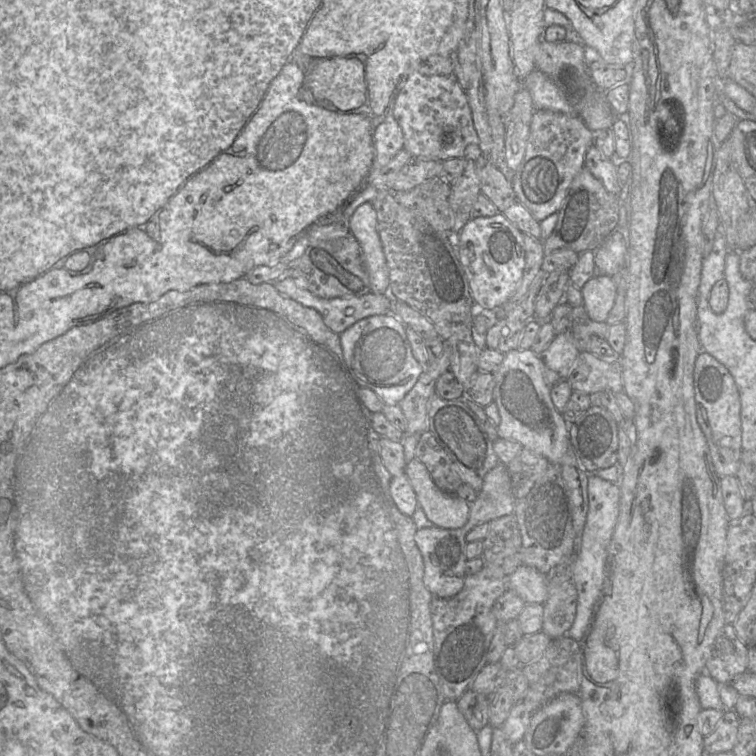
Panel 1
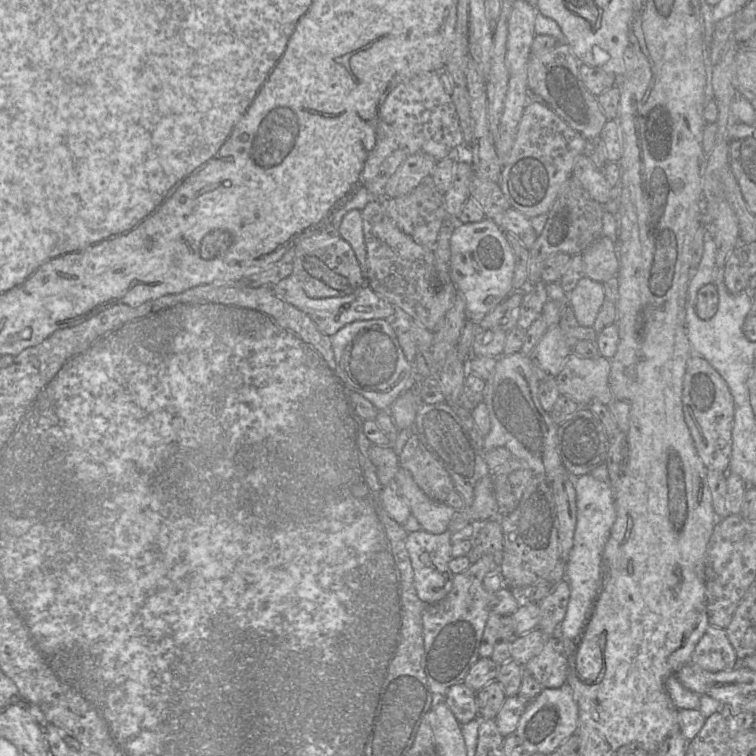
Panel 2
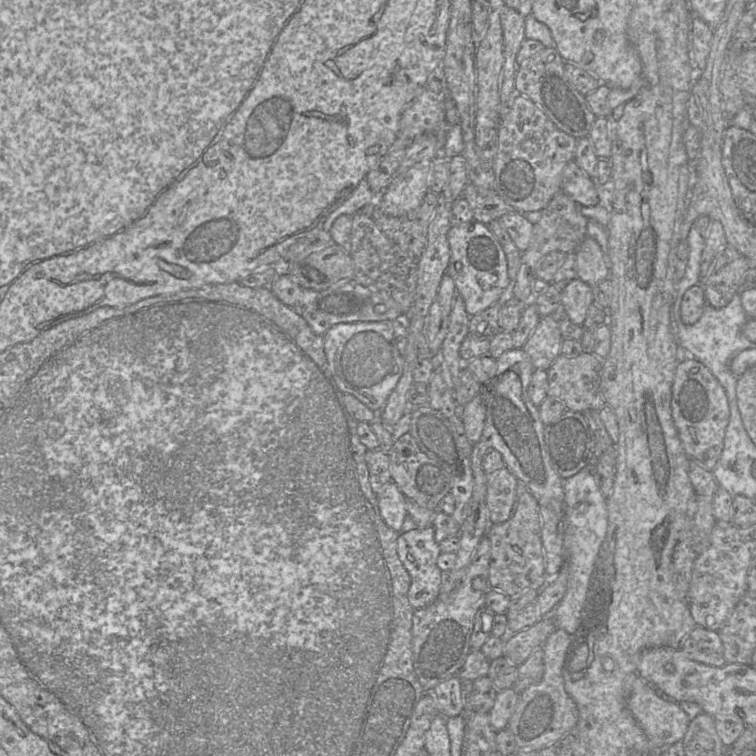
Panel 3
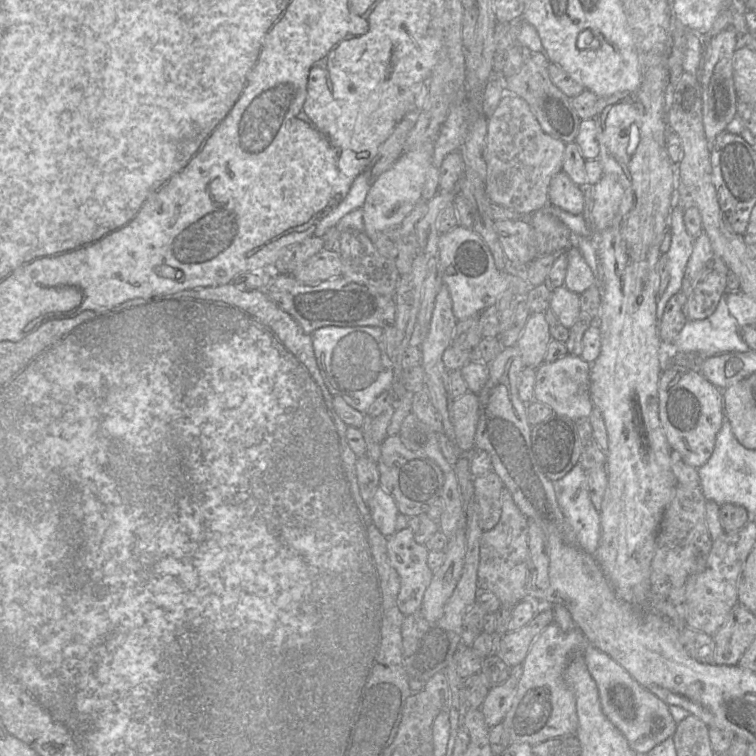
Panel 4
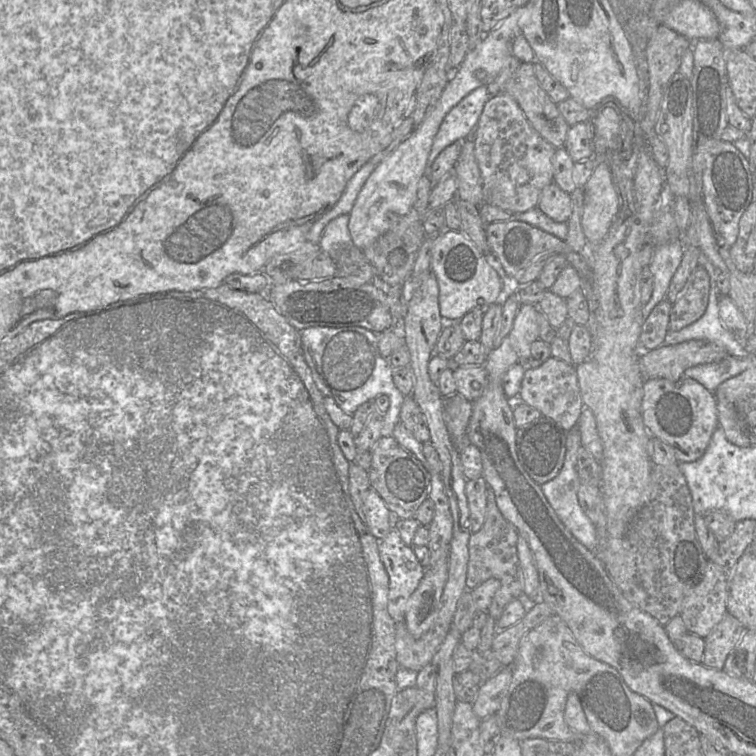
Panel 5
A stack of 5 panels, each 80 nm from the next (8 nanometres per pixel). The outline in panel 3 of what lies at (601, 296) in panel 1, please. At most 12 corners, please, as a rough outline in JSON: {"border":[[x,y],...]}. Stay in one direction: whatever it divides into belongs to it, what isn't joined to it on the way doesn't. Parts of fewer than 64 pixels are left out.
{"border":[[574,279],[560,290],[561,306],[582,326],[593,305],[592,286]]}

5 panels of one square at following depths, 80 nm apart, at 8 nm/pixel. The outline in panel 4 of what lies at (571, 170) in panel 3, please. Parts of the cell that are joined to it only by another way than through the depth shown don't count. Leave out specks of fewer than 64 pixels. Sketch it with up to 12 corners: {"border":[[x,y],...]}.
{"border":[[561,170],[548,203],[572,215],[585,207],[582,187]]}

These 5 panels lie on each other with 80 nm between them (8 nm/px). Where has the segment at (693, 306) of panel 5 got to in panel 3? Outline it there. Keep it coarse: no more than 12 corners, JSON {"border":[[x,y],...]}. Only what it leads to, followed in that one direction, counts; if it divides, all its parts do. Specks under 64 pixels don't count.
{"border":[[720,250],[700,280],[706,303],[726,306],[740,294],[750,262]]}

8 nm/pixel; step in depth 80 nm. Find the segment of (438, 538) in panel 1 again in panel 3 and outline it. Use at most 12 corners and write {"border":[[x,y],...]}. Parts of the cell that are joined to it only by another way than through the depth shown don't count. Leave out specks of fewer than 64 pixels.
{"border":[[432,527],[400,533],[397,553],[417,610],[439,596],[442,551]]}

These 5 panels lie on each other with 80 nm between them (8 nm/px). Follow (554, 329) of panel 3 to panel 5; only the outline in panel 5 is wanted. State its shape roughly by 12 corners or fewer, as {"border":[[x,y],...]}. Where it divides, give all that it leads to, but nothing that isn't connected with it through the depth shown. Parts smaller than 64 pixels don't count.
{"border":[[522,304],[509,333],[520,358],[538,339],[538,309]]}

